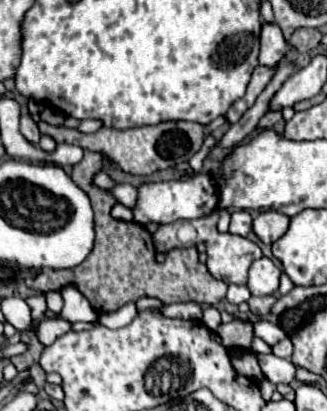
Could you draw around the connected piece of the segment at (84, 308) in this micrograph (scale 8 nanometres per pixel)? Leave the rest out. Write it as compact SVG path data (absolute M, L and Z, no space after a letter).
M72 286L64 288L62 296L64 296L62 312L54 314L54 312L46 310L44 318L62 318L62 320L68 320L68 322L96 322L98 320L98 312Z

